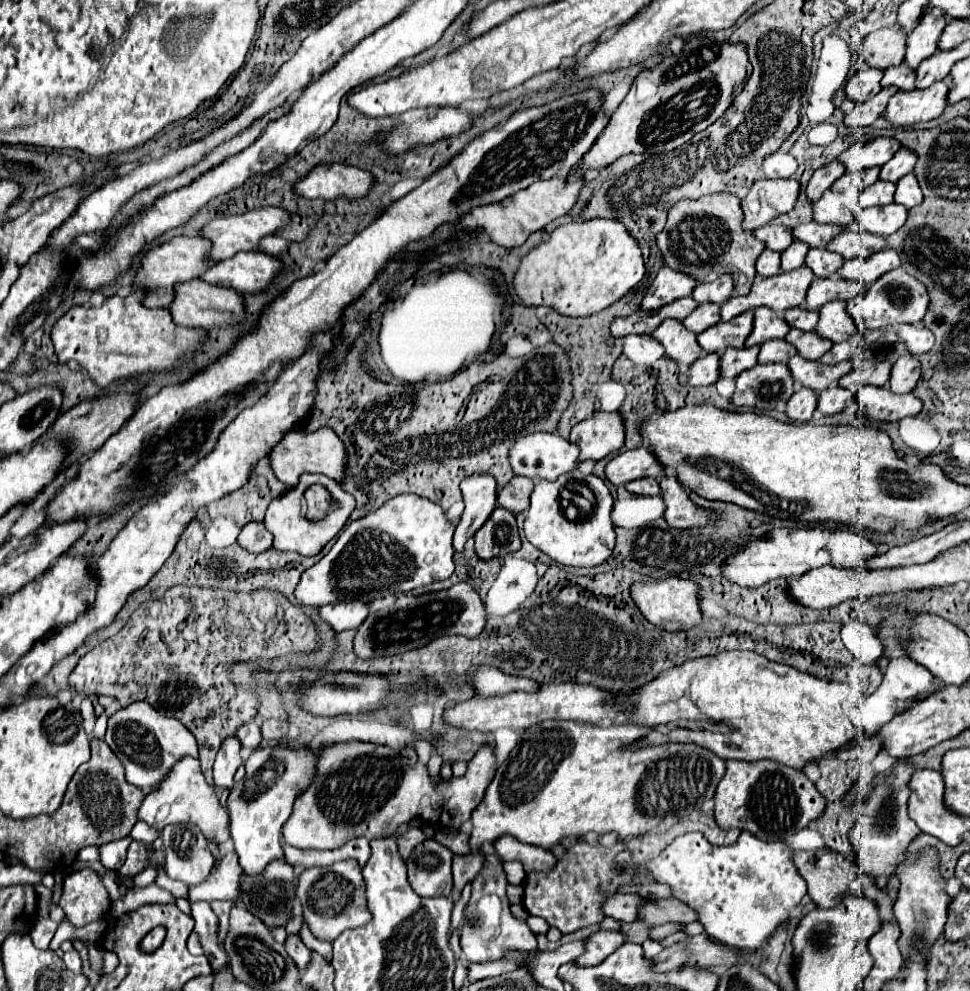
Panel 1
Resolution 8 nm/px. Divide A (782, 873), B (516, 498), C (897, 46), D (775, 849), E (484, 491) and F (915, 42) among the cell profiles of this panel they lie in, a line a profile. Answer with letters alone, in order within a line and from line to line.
A D
B
C
E
F

